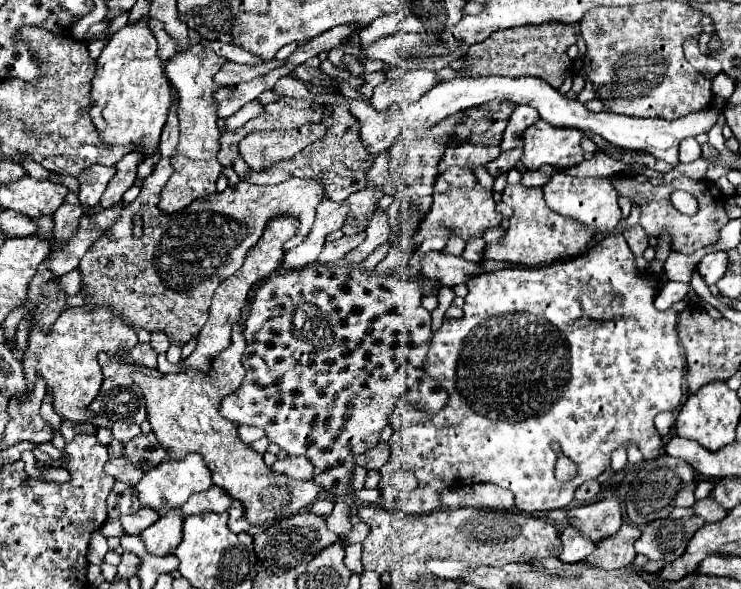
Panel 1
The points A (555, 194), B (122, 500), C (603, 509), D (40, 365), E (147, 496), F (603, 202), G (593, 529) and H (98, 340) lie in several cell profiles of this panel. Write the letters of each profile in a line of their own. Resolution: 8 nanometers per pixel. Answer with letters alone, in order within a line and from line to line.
A F
B
C G
D H
E

